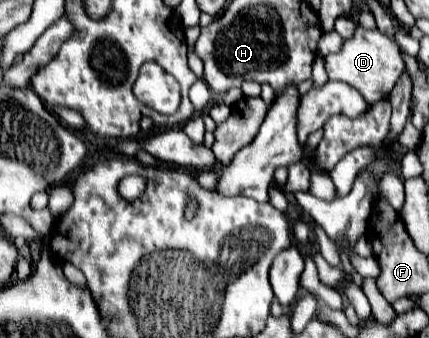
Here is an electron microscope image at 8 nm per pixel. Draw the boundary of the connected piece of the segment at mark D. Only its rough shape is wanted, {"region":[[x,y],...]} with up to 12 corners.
{"region":[[357,27],[325,57],[331,81],[373,105],[389,97],[405,61],[391,37]]}

